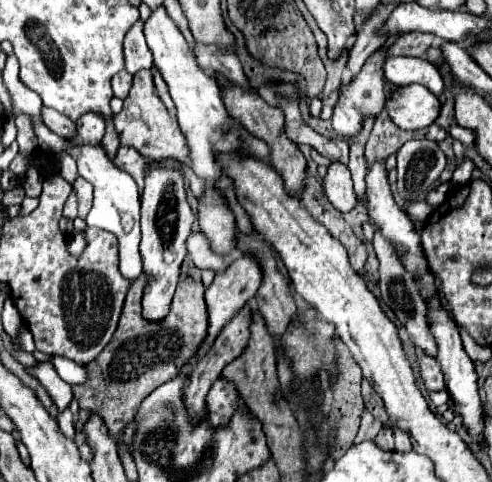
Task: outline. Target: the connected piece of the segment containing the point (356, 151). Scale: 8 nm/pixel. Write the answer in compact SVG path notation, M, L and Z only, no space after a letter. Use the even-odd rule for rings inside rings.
M364 119L364 127L362 131L352 137L352 143L350 143L350 161L348 161L348 169L352 171L352 181L354 181L354 189L356 189L356 197L362 199L364 197L364 185L366 185L366 159L364 159L364 145L366 145L366 139L370 135L370 129L372 129L374 121L372 119Z

